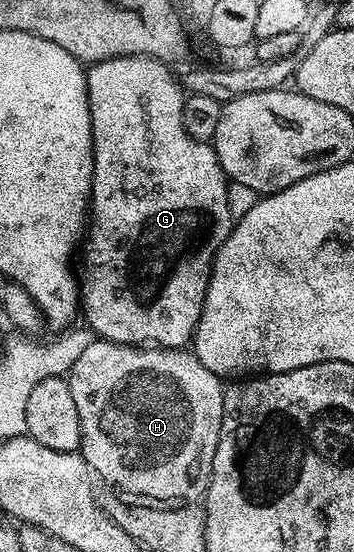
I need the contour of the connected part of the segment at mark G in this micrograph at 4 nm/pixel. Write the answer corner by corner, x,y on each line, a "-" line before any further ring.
120,55
117,59
107,59
101,63
91,64
87,68
88,76
88,104
90,105
90,121
92,122
92,197
90,200
90,222
86,227
86,242
82,247
82,255
84,251
84,272
79,272
78,286
80,289
80,306
83,322
86,324
93,336
108,339
112,343
126,343
129,347
139,347
141,345
151,345
154,347
175,347
184,349
191,344
192,334
196,331
198,321
202,317
202,309
204,308
204,298
206,297
206,289
210,281
210,273
212,272
212,262
218,253
218,249
226,241
226,237
230,237
232,232
232,224
234,217
230,213
230,201
228,200
228,184
230,182
227,175
224,174
222,165
216,156
216,150
212,147
211,142
204,142
195,139
194,136
187,131
187,126
184,124
184,108
186,100
186,91
182,86
181,80
172,76
173,68
166,63
159,63
156,59
151,59
145,55

